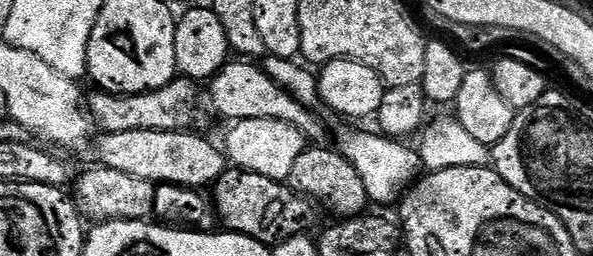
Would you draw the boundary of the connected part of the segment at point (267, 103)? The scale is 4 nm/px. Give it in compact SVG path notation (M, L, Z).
M246 60L228 62L211 81L209 88L215 110L230 119L230 122L256 118L282 120L290 125L296 125L307 139L314 142L321 141L318 139L324 134L324 126L318 120L316 116L318 114L288 95L278 83L272 82L257 63Z

